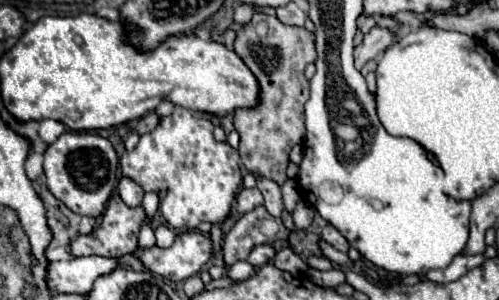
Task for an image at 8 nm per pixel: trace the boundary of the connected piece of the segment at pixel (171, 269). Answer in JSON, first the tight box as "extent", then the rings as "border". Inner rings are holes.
{"extent":[134,232,212,282],"border":[[[180,232],[170,248],[138,248],[134,256],[154,274],[160,274],[172,282],[186,280],[202,270],[210,260],[212,242],[200,232]]]}

